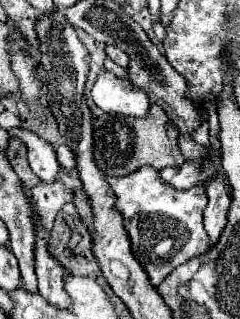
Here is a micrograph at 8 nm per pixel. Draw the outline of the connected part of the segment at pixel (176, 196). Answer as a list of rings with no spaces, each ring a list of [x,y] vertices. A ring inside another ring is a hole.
[[[144,167],[128,177],[108,177],[112,191],[118,197],[118,211],[124,215],[124,227],[132,241],[136,259],[144,265],[154,287],[178,265],[192,257],[204,255],[210,249],[210,239],[202,225],[202,211],[206,207],[206,193],[202,187],[190,191],[172,191],[158,181],[158,173]]]

